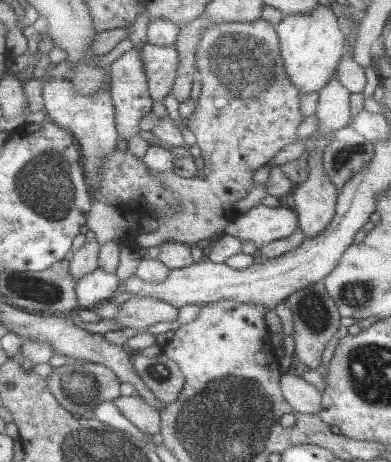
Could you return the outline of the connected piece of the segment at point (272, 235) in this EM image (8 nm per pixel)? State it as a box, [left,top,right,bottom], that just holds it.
[226,203,300,248]

